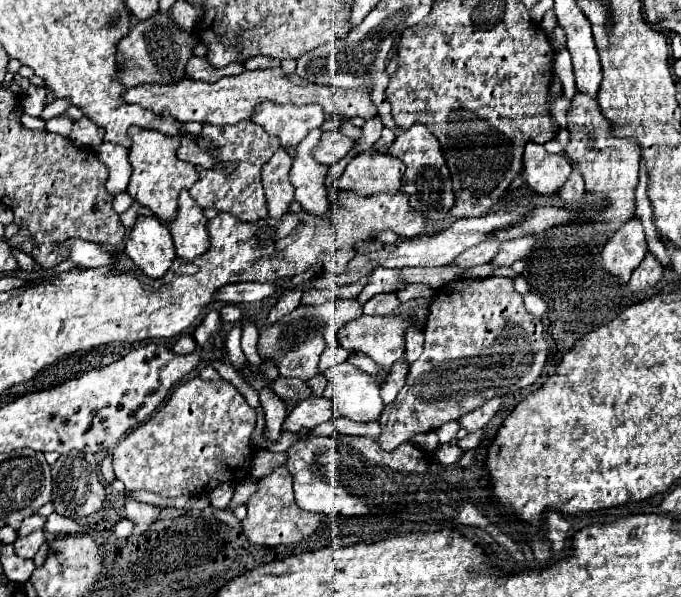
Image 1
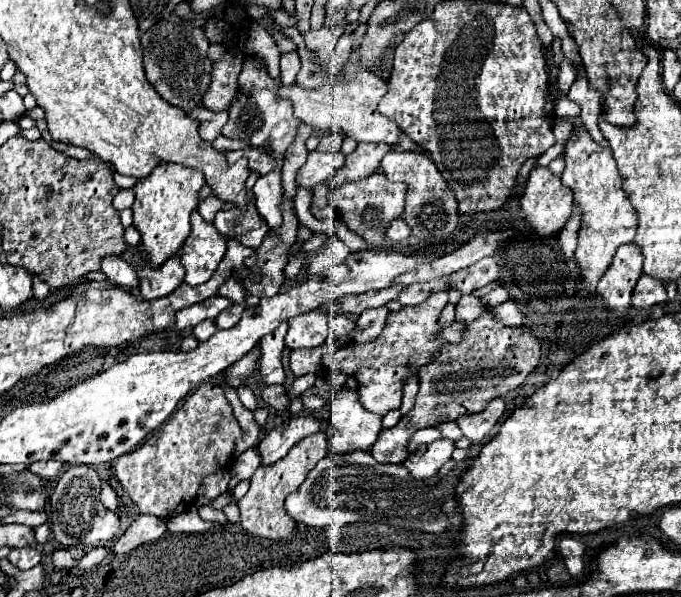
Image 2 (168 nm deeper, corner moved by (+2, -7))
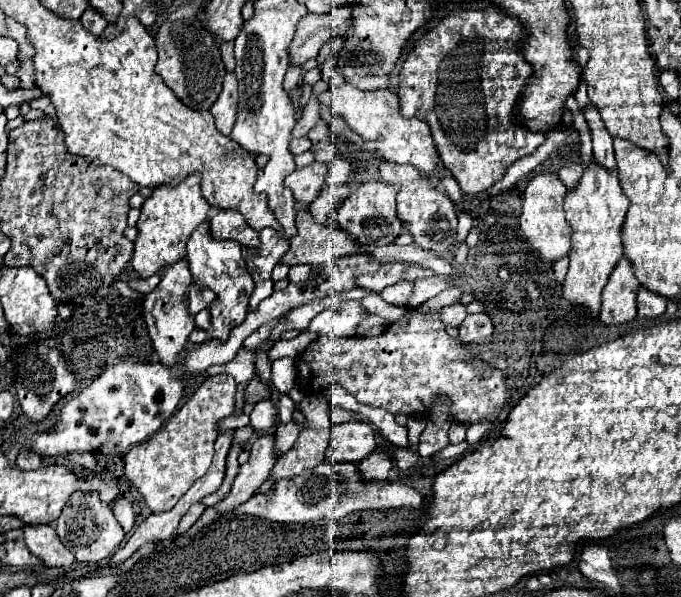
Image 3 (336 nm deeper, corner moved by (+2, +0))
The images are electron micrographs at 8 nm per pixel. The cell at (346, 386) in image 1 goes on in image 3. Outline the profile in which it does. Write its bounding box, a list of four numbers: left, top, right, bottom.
[327,422,377,462]

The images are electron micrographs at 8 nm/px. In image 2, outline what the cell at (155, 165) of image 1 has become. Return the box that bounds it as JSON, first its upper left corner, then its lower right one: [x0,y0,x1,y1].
[133,163,205,267]

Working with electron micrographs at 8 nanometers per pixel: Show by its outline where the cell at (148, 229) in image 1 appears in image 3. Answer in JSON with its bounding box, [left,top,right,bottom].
[143,260,195,366]

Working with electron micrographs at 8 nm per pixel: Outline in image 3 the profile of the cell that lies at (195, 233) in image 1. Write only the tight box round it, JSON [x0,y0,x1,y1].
[187,222,253,342]

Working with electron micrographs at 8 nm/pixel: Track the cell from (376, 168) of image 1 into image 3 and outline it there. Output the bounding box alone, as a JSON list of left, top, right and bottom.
[337,182,403,246]

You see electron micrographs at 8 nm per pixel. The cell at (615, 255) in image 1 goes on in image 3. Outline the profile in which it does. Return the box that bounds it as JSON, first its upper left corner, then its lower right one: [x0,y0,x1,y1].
[599,258,641,326]

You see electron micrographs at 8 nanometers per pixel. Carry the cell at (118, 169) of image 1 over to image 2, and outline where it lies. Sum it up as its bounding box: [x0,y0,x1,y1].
[113,189,133,211]

